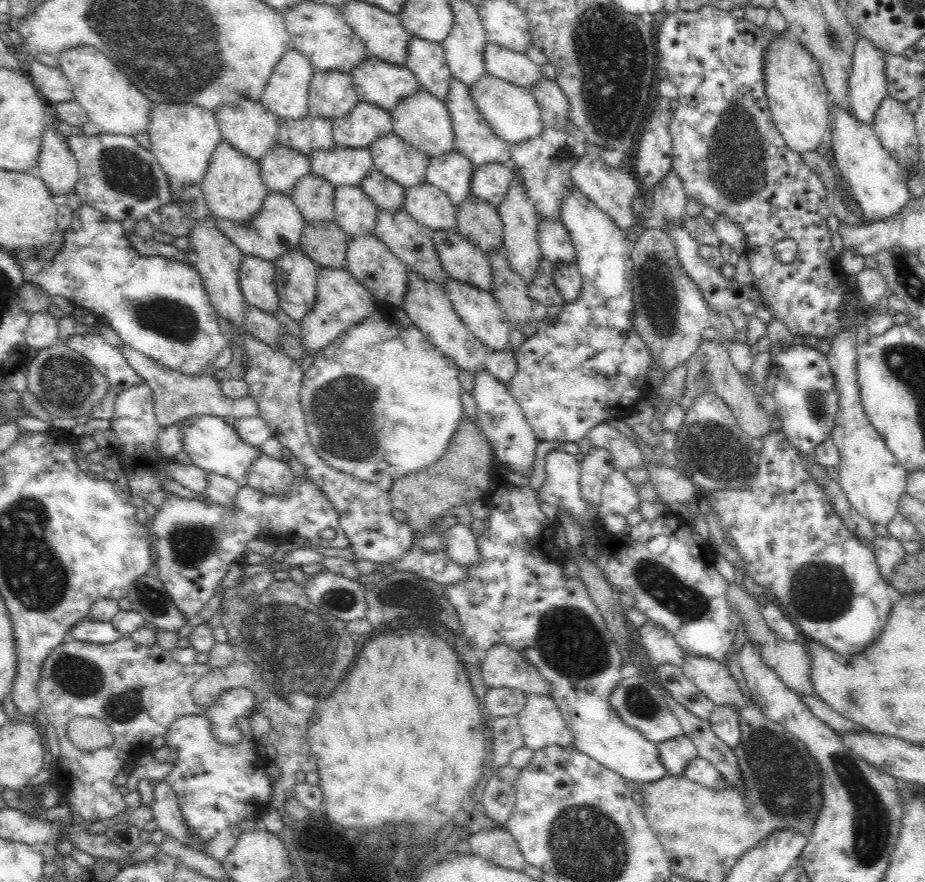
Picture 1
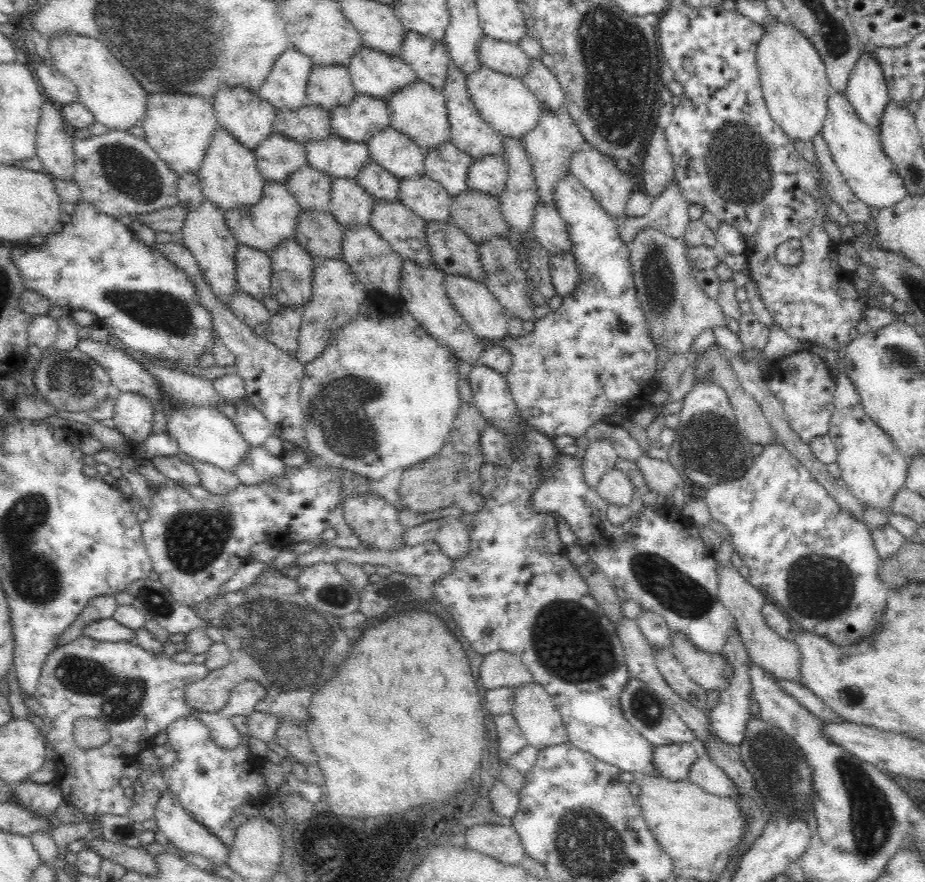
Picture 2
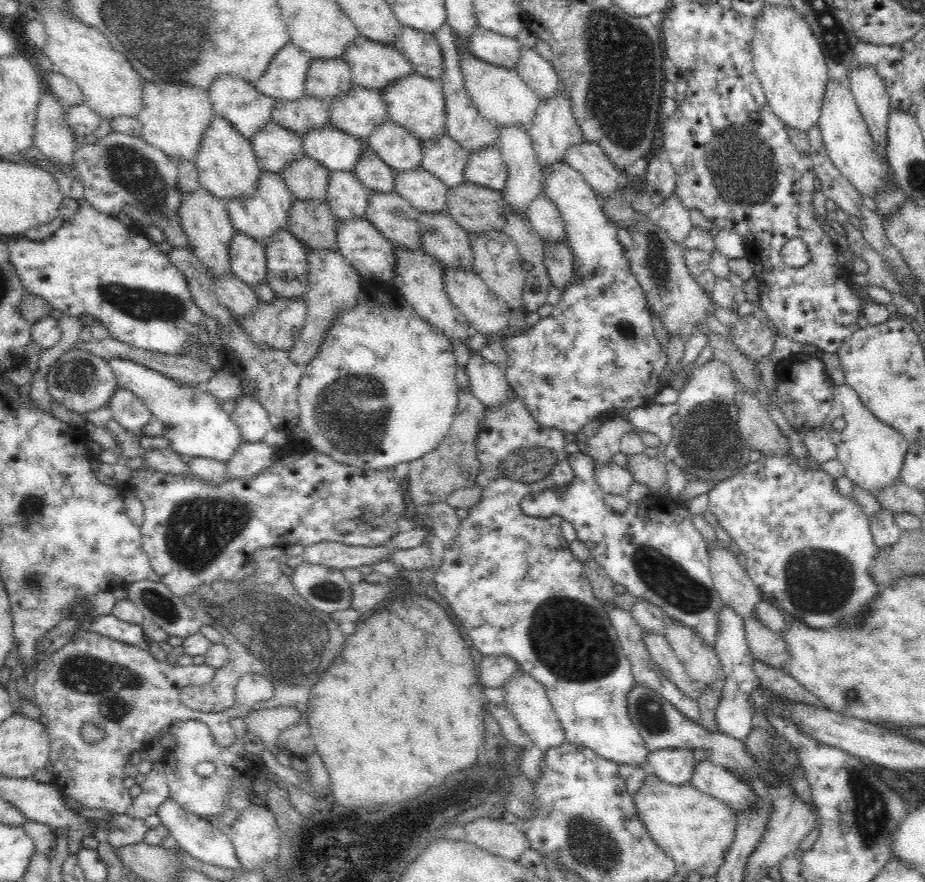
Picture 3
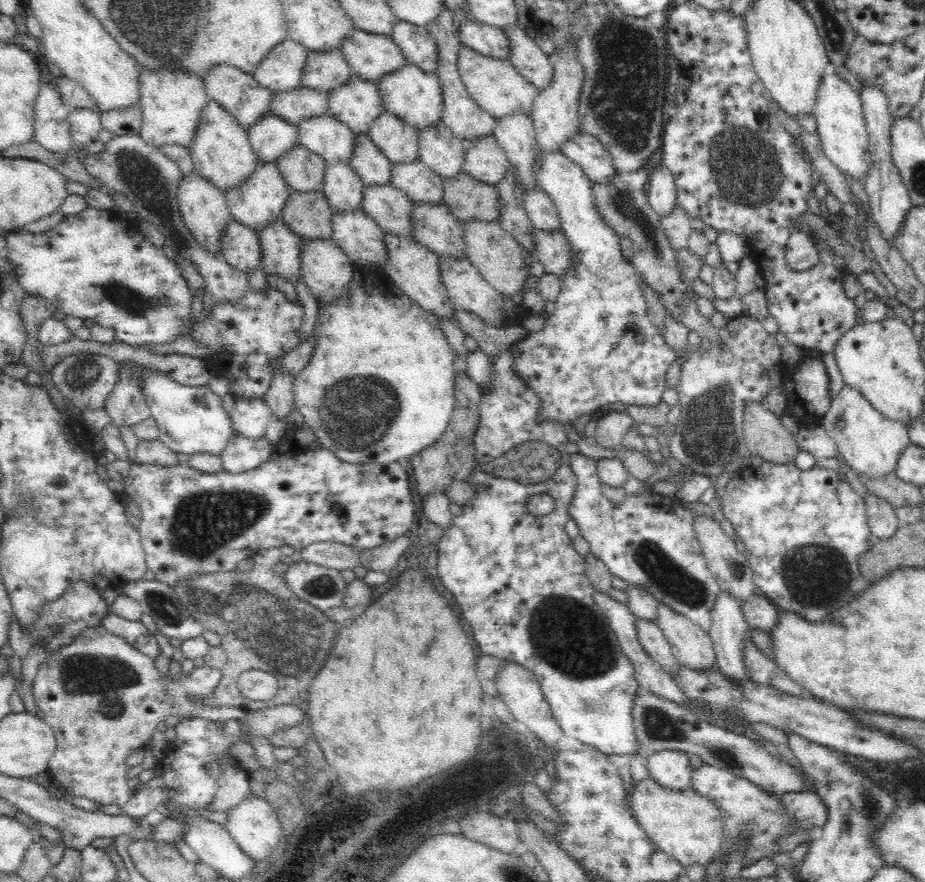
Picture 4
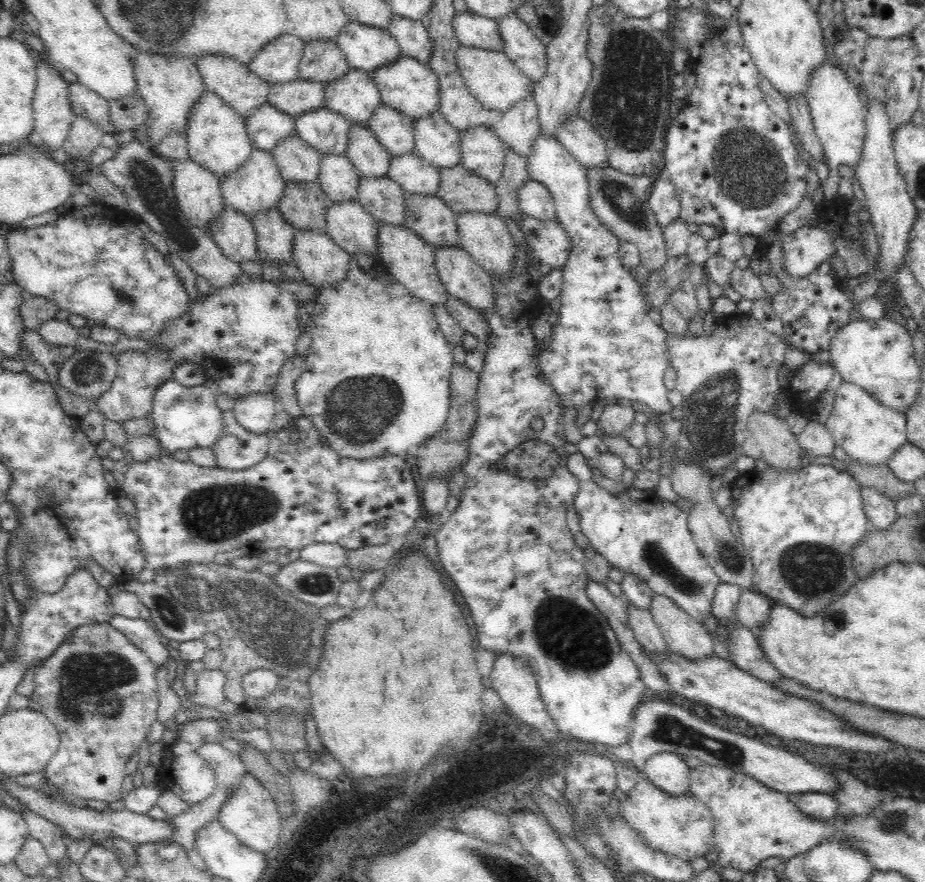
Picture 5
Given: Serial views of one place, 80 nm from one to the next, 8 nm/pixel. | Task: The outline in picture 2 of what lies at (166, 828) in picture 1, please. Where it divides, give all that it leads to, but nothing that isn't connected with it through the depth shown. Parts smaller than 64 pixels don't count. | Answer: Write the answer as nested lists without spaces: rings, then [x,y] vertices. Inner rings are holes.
[[[170,789],[164,790],[158,798],[153,818],[174,847],[199,853],[216,865],[226,862],[229,850],[216,835],[188,815]]]

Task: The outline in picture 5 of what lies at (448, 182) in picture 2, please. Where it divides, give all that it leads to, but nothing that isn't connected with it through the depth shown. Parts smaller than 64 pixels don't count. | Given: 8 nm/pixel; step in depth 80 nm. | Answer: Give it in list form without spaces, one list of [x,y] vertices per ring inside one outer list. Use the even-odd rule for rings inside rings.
[[[434,111],[414,121],[415,150],[424,162],[442,170],[461,165],[461,133]]]

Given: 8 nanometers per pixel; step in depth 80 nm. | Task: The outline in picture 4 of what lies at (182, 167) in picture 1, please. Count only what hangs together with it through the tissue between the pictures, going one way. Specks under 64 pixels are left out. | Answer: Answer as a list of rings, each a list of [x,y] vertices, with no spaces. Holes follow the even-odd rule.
[[[139,69],[140,104],[142,110],[139,135],[146,144],[155,147],[176,145],[191,149],[194,135],[199,128],[202,116],[209,99],[205,83],[200,77],[187,74],[182,70],[158,70],[147,72]]]

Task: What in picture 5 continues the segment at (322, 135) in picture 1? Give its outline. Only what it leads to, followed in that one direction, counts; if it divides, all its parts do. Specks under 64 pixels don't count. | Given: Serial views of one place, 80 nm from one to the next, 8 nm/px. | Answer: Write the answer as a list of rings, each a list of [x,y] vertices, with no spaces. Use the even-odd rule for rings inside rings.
[[[298,78],[287,83],[271,85],[267,104],[292,118],[325,107],[325,86],[320,82]]]

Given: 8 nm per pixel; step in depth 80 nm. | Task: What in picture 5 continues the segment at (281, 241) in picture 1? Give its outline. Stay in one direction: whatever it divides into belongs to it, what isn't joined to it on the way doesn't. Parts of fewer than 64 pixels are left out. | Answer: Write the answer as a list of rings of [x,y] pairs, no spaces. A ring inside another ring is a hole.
[[[253,149],[252,154],[248,157],[248,162],[238,172],[234,172],[230,178],[222,181],[219,188],[226,207],[252,220],[258,213],[278,208],[285,183],[273,160],[273,153]]]

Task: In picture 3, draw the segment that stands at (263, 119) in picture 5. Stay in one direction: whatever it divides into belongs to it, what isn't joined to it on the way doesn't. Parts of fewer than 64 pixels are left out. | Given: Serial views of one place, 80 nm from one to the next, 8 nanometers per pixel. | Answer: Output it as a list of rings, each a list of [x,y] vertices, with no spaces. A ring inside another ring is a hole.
[[[272,120],[251,138],[251,147],[261,173],[281,175],[305,154],[302,137]]]

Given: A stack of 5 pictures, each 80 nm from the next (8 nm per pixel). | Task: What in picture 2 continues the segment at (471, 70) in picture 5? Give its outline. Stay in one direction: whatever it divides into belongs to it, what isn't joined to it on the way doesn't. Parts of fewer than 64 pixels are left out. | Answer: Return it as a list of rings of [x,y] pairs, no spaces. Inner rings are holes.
[[[480,67],[478,72],[466,77],[471,102],[480,116],[502,137],[522,138],[539,124],[542,110],[536,96],[525,86],[524,81],[512,76]]]

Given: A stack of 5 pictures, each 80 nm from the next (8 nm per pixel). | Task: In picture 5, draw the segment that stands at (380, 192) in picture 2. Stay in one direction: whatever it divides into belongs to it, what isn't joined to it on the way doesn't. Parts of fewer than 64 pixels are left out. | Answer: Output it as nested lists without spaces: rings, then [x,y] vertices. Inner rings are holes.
[[[366,125],[349,126],[346,154],[361,178],[386,178],[391,156]]]

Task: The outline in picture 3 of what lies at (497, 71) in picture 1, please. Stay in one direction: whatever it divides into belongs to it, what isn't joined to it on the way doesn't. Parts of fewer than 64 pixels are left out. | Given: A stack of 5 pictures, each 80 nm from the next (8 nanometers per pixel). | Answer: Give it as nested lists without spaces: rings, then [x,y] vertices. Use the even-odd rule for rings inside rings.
[[[480,27],[472,37],[470,51],[477,60],[507,70],[517,70],[522,54],[517,39],[507,38]]]

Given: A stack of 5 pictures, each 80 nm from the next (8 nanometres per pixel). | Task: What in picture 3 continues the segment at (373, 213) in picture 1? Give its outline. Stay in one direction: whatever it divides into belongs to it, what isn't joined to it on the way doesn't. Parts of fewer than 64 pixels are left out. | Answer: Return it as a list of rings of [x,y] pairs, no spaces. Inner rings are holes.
[[[331,172],[326,201],[338,222],[343,223],[365,216],[369,193],[353,172]]]

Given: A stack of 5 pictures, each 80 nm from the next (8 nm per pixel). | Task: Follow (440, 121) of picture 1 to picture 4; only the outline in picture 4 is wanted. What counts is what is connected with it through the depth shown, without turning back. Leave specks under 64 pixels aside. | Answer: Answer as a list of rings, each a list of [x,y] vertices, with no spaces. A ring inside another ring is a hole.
[[[408,64],[400,72],[383,76],[377,82],[378,91],[388,113],[416,128],[418,131],[435,127],[441,121],[443,95],[438,75],[423,72],[418,66]]]

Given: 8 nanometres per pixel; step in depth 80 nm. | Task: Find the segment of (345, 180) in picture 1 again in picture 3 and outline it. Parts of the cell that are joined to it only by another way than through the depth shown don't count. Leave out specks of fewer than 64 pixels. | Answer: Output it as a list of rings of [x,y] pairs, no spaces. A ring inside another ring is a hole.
[[[328,124],[323,129],[305,132],[302,140],[305,154],[330,172],[354,172],[366,148],[360,139]]]

